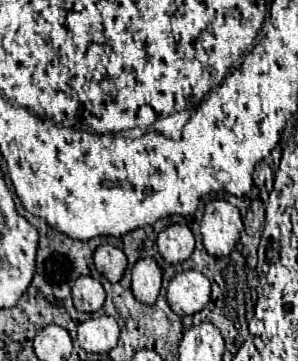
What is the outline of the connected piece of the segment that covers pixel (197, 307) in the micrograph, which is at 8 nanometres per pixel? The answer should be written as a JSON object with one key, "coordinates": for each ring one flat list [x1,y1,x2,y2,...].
{"coordinates":[[195,269,177,273,167,287,167,303,179,315,193,315,201,311,211,299,211,283]]}

